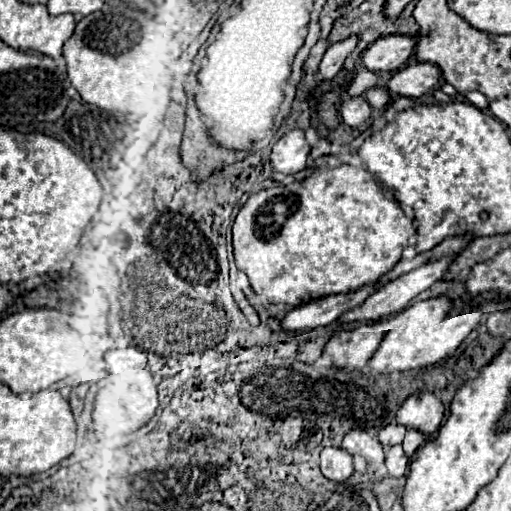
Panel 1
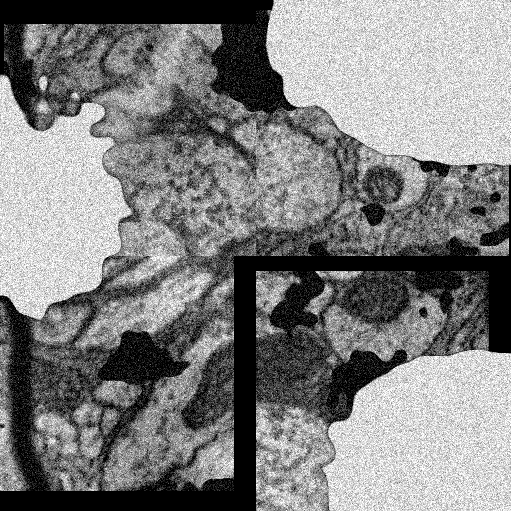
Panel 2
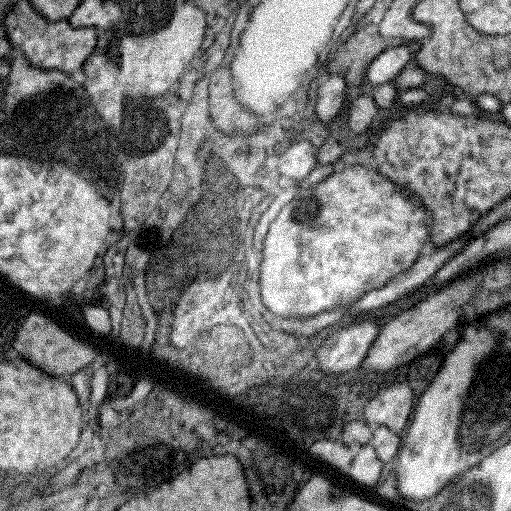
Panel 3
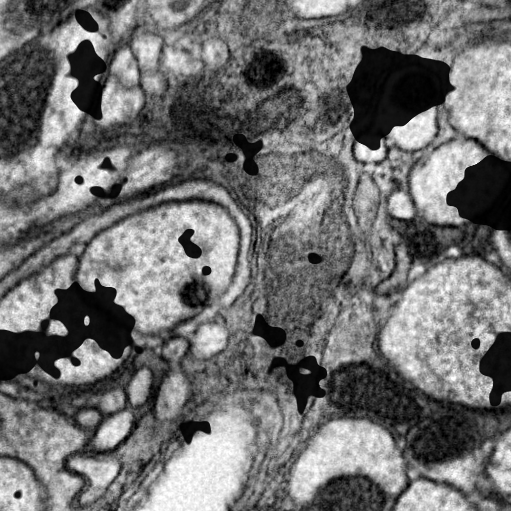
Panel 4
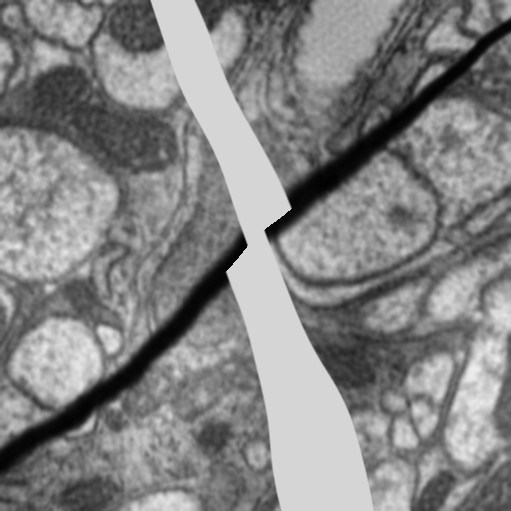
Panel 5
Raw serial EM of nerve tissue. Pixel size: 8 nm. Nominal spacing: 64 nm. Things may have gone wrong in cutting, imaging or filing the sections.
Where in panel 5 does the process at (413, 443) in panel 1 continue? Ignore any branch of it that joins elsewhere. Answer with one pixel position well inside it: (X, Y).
(426, 418)

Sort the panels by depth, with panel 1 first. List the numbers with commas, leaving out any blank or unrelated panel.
1, 2, 3, 4, 5

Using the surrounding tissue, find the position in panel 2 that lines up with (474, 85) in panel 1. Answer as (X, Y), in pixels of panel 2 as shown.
(216, 109)

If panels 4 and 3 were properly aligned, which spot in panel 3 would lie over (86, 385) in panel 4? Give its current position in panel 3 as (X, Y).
(415, 112)

